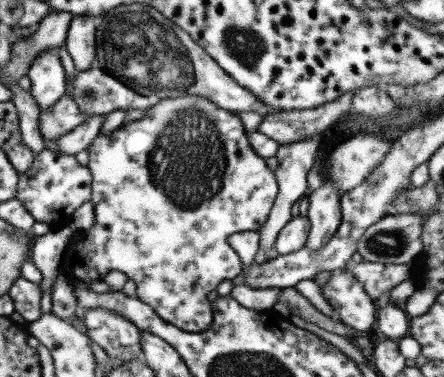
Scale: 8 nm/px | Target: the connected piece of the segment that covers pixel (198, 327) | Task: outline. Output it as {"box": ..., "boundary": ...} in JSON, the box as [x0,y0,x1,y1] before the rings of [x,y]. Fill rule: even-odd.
{"box":[65,96,279,332],"boundary":[[[184,96],[184,98],[166,98],[160,104],[146,110],[146,115],[139,120],[123,123],[120,128],[110,134],[99,134],[89,146],[89,163],[87,167],[93,176],[91,184],[91,203],[93,204],[96,222],[90,230],[81,234],[79,241],[69,245],[65,262],[72,266],[80,266],[86,274],[85,280],[80,281],[85,286],[100,282],[110,270],[120,270],[137,286],[137,297],[149,304],[156,314],[176,325],[186,332],[200,332],[206,330],[213,321],[212,302],[208,301],[209,292],[216,290],[222,280],[233,280],[242,270],[242,261],[229,243],[231,234],[244,231],[259,231],[270,214],[273,202],[279,191],[279,186],[273,171],[266,165],[266,161],[258,156],[250,146],[247,130],[238,114],[220,108],[215,101],[201,96]]]}

